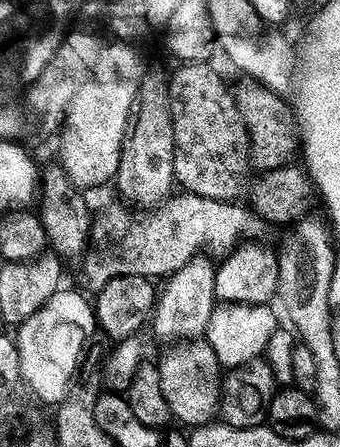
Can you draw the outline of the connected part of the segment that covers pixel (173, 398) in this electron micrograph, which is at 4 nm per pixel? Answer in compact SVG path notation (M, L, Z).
M206 339L184 340L172 343L167 353L157 360L161 374L161 391L165 393L165 402L169 402L169 410L176 421L187 424L192 428L201 424L210 424L216 419L219 410L219 386L221 383L221 365L217 354L213 354L213 346L209 346Z

